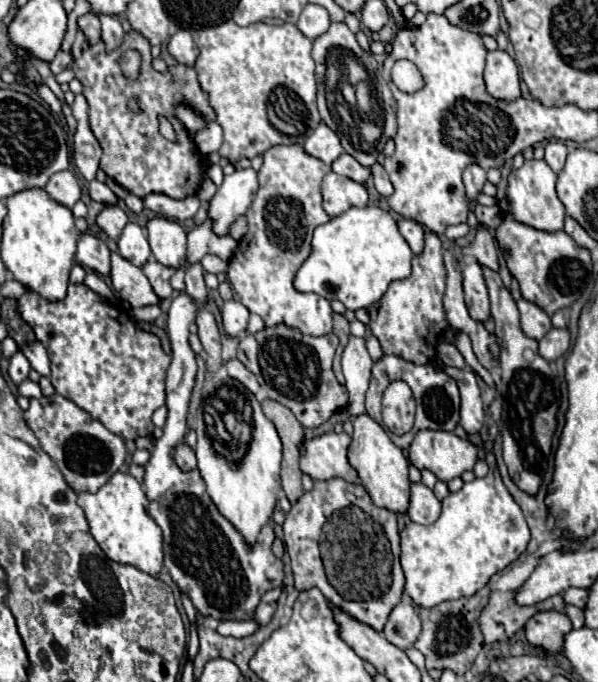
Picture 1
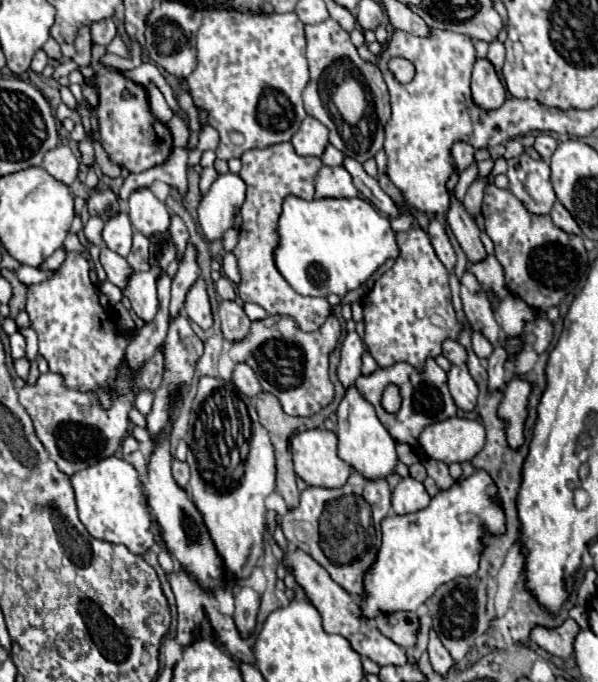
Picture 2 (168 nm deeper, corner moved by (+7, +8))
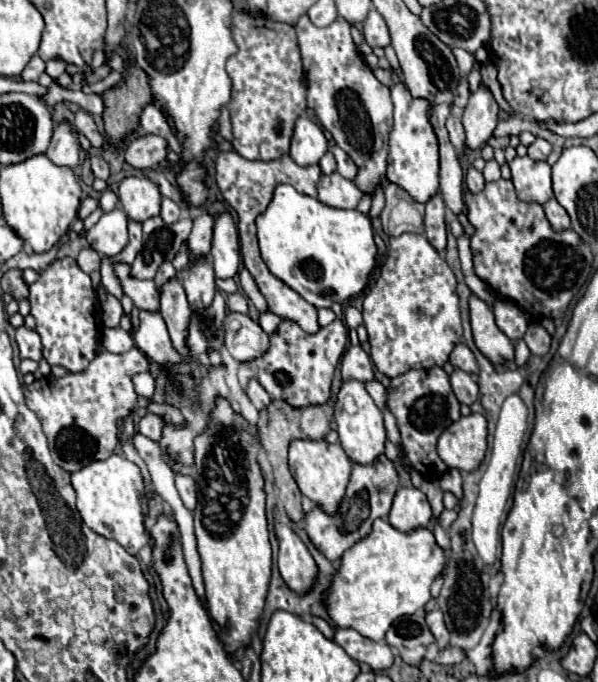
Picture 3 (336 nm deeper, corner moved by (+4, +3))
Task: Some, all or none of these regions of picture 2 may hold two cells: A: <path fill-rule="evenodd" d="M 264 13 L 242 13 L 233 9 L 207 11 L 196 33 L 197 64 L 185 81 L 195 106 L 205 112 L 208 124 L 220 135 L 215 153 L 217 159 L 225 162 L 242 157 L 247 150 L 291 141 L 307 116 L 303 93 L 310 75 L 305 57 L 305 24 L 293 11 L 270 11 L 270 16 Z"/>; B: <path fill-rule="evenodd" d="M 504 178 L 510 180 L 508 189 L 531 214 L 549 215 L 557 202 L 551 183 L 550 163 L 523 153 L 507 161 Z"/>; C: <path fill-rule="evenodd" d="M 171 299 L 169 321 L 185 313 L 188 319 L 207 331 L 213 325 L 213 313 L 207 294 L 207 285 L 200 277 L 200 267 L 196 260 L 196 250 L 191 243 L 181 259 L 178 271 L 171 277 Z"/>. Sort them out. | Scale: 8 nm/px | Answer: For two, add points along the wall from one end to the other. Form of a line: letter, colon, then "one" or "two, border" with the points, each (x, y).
A: one
B: one
C: two, border (199, 276), (185, 295), (184, 311)

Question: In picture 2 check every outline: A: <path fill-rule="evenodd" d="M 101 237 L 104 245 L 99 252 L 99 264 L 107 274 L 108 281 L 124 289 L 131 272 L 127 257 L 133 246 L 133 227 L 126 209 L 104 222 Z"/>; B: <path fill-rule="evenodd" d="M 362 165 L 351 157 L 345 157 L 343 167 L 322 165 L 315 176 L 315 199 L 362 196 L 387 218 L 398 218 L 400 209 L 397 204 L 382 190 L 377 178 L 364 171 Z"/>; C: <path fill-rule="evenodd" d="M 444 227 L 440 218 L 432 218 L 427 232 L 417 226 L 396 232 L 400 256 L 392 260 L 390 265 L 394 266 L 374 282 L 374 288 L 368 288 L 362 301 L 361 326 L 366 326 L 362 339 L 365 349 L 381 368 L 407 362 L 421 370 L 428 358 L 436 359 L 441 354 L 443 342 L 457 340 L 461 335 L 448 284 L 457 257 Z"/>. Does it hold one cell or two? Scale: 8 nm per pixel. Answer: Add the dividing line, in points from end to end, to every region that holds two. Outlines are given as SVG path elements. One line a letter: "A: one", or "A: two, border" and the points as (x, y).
A: two, border (104, 245), (115, 251), (126, 258)
B: two, border (343, 166), (352, 181), (360, 195)
C: two, border (427, 232), (435, 255), (449, 272)

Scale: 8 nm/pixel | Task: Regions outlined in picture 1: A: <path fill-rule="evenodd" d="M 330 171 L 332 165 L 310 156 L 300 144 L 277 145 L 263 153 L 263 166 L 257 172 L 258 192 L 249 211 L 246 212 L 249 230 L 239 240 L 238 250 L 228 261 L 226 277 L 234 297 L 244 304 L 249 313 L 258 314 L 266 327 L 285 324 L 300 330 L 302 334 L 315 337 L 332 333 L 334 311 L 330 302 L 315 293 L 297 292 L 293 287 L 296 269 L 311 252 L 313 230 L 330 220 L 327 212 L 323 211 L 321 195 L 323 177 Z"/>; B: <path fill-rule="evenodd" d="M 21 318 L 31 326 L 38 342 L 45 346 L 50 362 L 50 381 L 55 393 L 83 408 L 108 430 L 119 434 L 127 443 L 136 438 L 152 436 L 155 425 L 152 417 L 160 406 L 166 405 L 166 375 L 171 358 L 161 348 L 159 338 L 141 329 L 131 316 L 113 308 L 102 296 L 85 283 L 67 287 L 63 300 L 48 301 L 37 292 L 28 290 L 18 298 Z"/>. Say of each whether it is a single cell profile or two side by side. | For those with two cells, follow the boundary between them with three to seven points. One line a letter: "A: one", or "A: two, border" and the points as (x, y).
A: one
B: one

